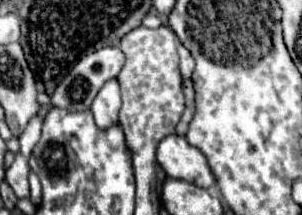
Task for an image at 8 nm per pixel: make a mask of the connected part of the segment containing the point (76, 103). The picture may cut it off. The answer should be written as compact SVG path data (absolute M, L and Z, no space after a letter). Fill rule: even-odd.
M105 47L105 49L99 49L91 55L85 55L65 77L63 81L55 87L53 95L51 95L51 105L53 107L59 107L59 109L75 109L75 111L87 111L91 109L91 103L93 99L97 97L99 89L113 77L119 75L121 67L125 63L125 57L123 53L117 49L117 47Z

